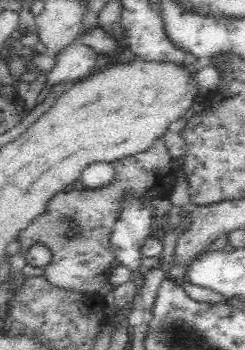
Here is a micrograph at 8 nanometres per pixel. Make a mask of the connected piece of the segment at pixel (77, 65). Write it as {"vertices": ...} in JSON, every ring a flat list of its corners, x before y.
{"vertices":[[85,44,67,46,55,57,55,66,46,76,45,86,39,92,37,102,49,94,50,88,62,82,79,82,98,68,98,54]]}

